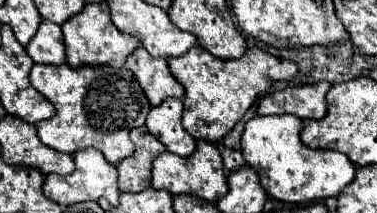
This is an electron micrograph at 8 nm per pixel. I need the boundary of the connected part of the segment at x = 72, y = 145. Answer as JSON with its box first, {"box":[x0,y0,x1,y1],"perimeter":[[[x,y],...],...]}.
{"box":[29,63,149,165],"perimeter":[[[67,63],[33,65],[29,79],[31,85],[55,105],[55,115],[35,125],[39,139],[47,147],[69,155],[95,147],[113,165],[133,155],[135,147],[129,139],[129,131],[145,123],[149,101],[129,69],[115,69],[109,65],[71,69]]]}

